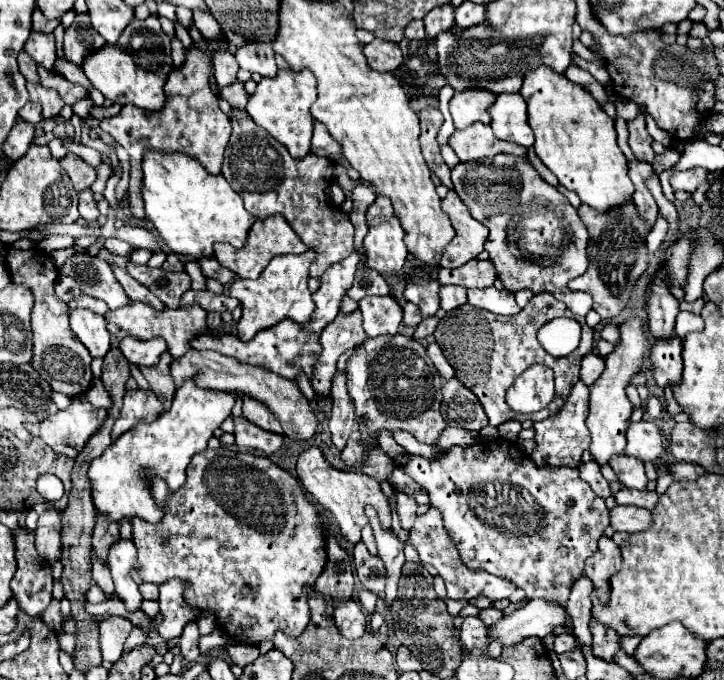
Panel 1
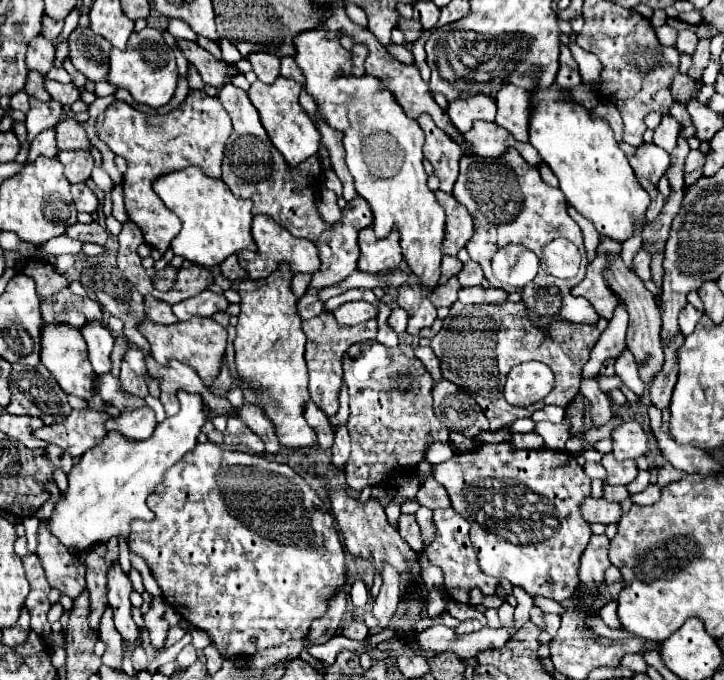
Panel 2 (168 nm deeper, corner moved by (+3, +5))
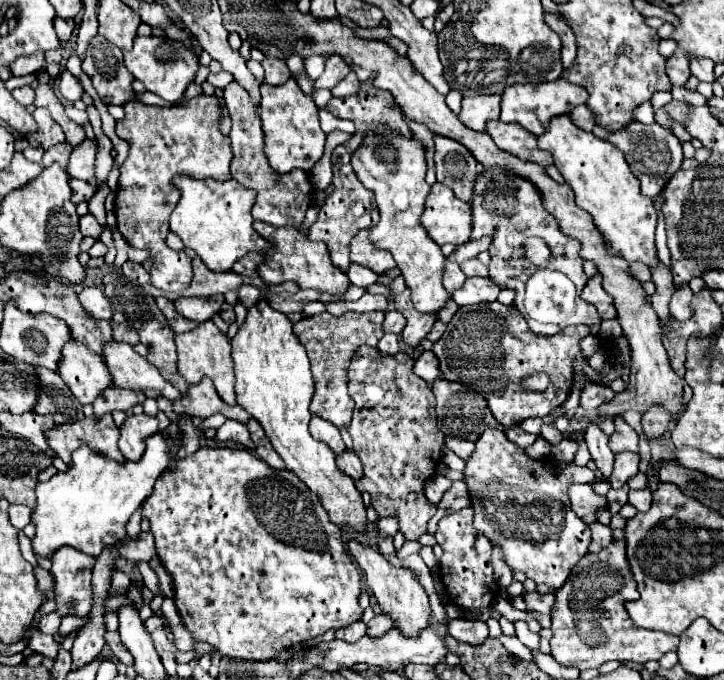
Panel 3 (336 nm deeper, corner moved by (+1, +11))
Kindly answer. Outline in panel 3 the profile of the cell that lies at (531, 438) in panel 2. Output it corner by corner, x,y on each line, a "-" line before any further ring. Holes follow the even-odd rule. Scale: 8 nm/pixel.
537,436
535,444
533,444
533,446
527,446
525,452
531,454
531,458
547,458
549,452
551,452
551,442
547,442
545,438

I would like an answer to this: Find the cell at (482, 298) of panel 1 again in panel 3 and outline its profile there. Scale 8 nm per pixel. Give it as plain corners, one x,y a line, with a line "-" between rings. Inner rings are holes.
467,278
463,288
453,292
453,300
459,306
479,304
479,302
493,302
497,300
501,288
491,278

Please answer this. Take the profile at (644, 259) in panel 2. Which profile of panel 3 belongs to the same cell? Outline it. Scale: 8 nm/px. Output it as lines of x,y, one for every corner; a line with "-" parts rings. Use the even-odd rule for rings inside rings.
633,262
629,268
631,268
631,274
633,274
637,280
641,280
641,282
651,280
651,270
649,270
647,266
643,266
641,262

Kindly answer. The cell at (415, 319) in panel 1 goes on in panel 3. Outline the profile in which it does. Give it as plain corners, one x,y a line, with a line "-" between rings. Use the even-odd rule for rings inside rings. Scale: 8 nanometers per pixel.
389,310
385,314
385,322
383,322
383,330
385,332
393,332
393,334
401,334
401,330
405,328
407,320
397,312
397,310

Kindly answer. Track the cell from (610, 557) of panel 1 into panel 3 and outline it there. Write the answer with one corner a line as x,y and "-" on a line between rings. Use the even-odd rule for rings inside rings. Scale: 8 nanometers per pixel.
599,522
591,524
591,544
589,544
589,552
597,554
603,548
607,548
607,544
611,544
611,542
613,542
613,536
611,536
611,528
609,526
603,526

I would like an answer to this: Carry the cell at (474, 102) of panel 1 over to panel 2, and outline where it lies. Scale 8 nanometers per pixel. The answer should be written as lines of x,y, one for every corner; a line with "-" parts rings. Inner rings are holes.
485,94
459,98
449,104
447,114
455,128
465,134
471,130
475,120
495,120
495,100

